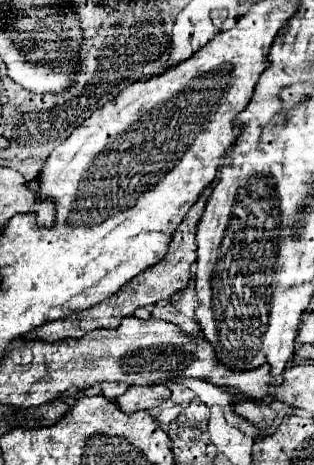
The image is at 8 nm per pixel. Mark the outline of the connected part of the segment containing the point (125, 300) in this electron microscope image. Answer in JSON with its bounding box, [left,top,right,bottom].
[36,189,210,341]

